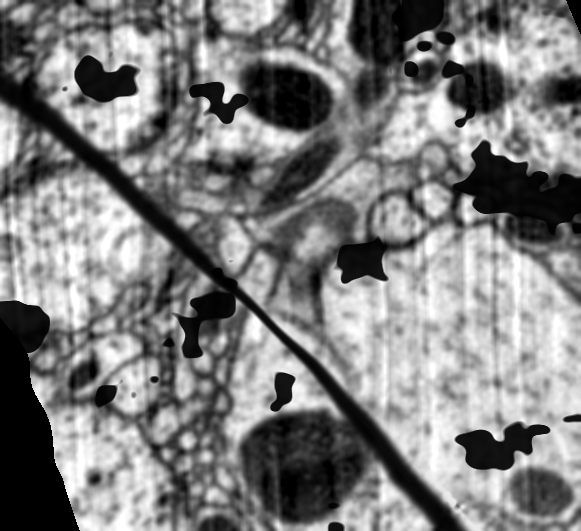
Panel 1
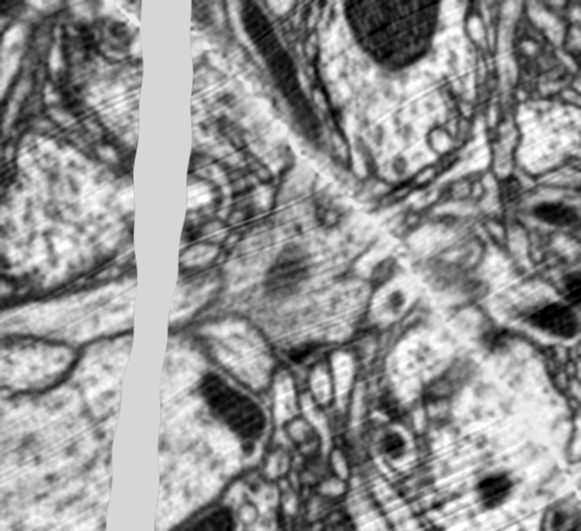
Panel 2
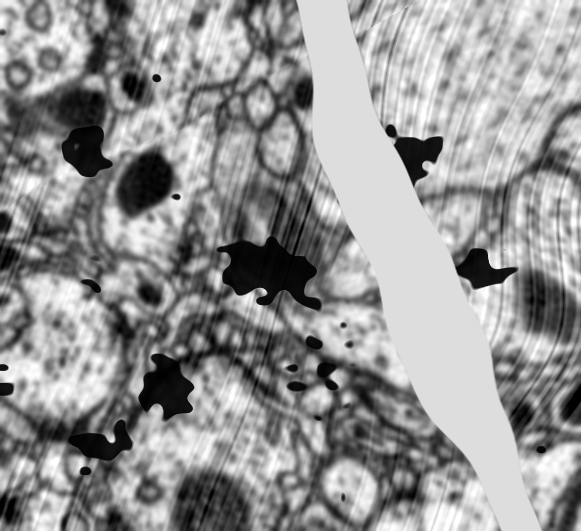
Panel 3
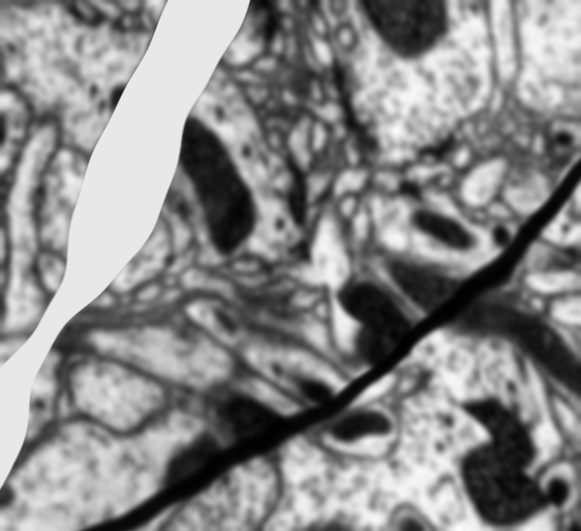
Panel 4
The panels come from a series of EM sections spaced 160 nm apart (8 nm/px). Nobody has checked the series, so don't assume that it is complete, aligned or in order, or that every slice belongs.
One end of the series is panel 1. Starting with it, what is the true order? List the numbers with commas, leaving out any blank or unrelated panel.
1, 3, 2, 4

